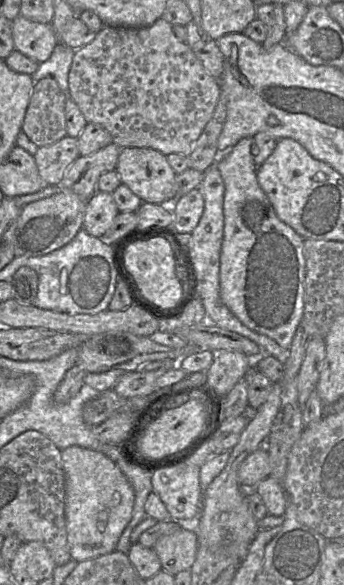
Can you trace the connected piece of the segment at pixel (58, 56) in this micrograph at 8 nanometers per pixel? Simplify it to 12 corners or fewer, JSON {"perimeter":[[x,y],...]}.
{"perimeter":[[57,43],[50,58],[31,75],[33,82],[52,77],[68,94],[75,51]]}

